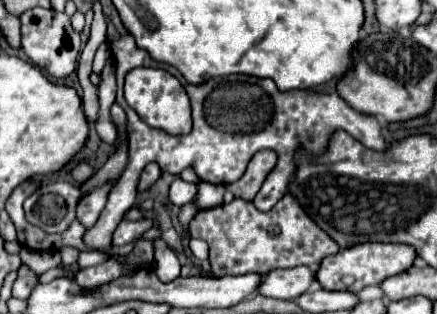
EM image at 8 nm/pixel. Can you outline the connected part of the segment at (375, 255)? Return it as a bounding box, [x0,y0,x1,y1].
[316,242,416,292]

